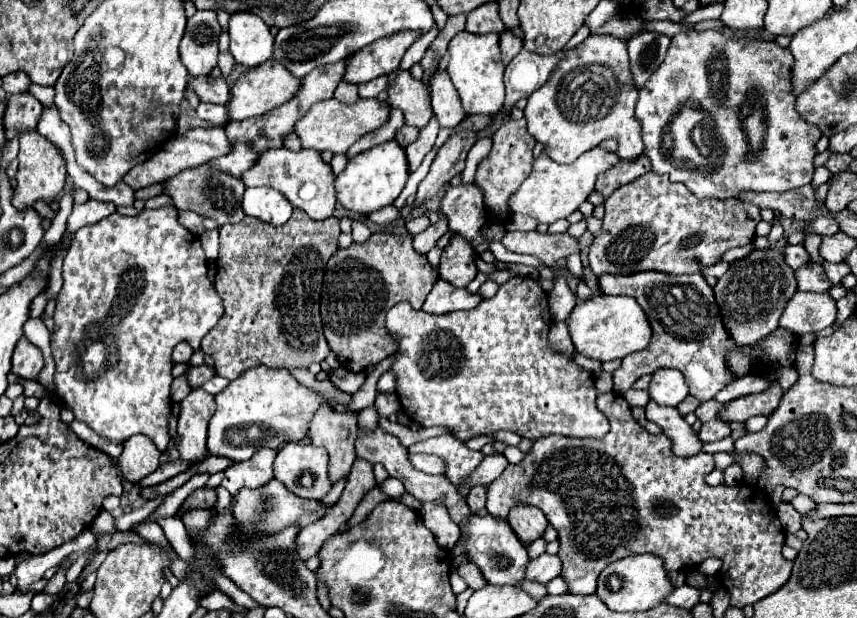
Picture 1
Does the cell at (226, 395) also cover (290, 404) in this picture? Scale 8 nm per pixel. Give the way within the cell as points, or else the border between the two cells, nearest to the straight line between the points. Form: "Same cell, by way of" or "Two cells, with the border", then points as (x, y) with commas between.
Same cell, by way of (251, 416)

